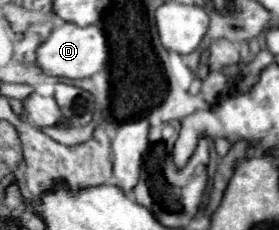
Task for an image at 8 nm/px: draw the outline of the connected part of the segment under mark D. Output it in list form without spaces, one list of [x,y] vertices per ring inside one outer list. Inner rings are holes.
[[[64,22],[52,30],[48,40],[36,52],[36,64],[50,76],[62,78],[88,78],[96,72],[104,70],[108,64],[108,44],[101,24],[90,26],[76,26],[72,22]]]

